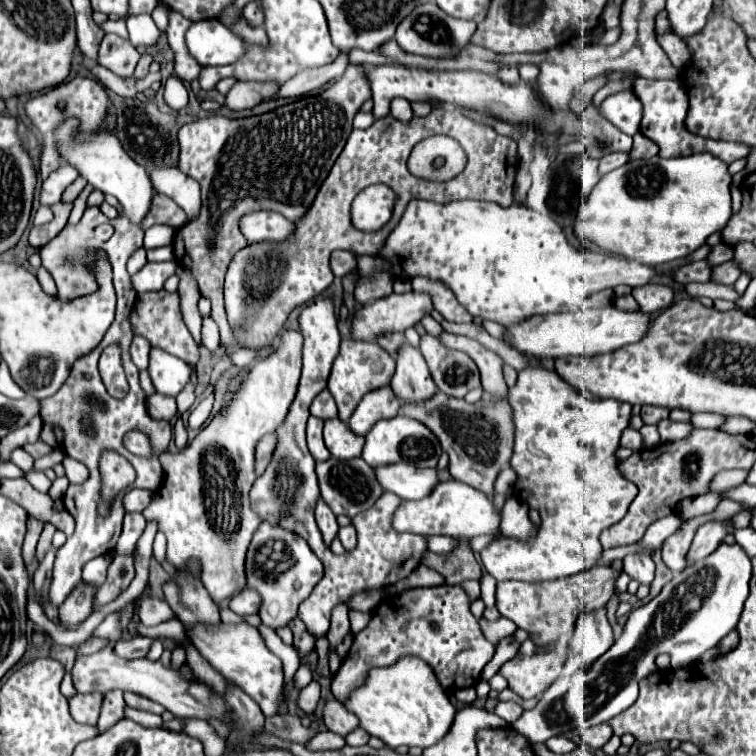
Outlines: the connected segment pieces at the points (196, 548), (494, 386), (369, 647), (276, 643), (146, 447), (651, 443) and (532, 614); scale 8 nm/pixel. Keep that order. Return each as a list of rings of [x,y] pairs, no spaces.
[[[287,329],[279,337],[277,349],[267,355],[265,359],[257,361],[245,379],[243,387],[237,391],[229,407],[217,415],[183,451],[179,453],[163,453],[159,457],[161,467],[165,471],[165,481],[155,493],[155,501],[143,511],[145,519],[157,519],[159,531],[167,537],[167,559],[173,563],[173,567],[185,565],[191,557],[201,559],[203,571],[201,581],[205,589],[209,591],[211,599],[215,603],[231,599],[237,591],[245,587],[245,553],[251,543],[251,537],[255,529],[259,527],[261,519],[257,513],[249,507],[249,489],[255,481],[255,445],[265,433],[273,433],[283,421],[289,411],[291,401],[295,399],[299,375],[301,375],[301,347],[303,347],[303,335],[299,331]]]
[[[443,331],[439,335],[439,341],[449,349],[465,351],[477,363],[477,367],[481,371],[483,389],[501,397],[501,399],[507,399],[507,385],[503,381],[503,359],[497,353],[485,349],[475,339],[469,339],[469,337],[463,337],[463,335],[453,335],[453,333],[447,333],[447,331]]]
[[[459,585],[407,589],[399,595],[397,603],[379,603],[371,613],[369,625],[355,635],[347,657],[331,679],[335,699],[345,701],[349,693],[363,683],[371,667],[387,667],[403,655],[415,655],[427,661],[443,689],[477,685],[483,667],[495,653],[495,645],[479,631],[479,623],[471,615],[469,605],[471,603]]]
[[[259,625],[257,627],[257,631],[263,635],[263,639],[265,639],[265,643],[267,643],[267,649],[271,649],[277,657],[281,657],[281,661],[283,661],[283,665],[285,665],[285,683],[291,683],[293,681],[293,675],[295,675],[295,671],[297,671],[297,667],[299,667],[299,657],[297,657],[297,653],[295,653],[295,649],[291,647],[291,645],[285,645],[279,637],[277,637],[277,633],[273,631],[273,629],[269,629],[269,627],[265,627],[265,625]]]
[[[129,431],[129,433],[125,435],[125,447],[127,447],[131,453],[139,455],[139,457],[149,457],[149,455],[153,453],[147,435],[143,435],[141,431]]]
[[[643,425],[639,431],[643,435],[643,447],[645,449],[659,445],[659,433],[657,433],[657,427],[655,425]]]
[[[583,571],[565,579],[543,581],[543,583],[521,583],[521,581],[501,581],[497,583],[497,609],[503,617],[511,619],[517,627],[529,631],[537,647],[547,647],[559,641],[563,633],[573,629],[575,619],[581,611],[593,611],[605,607],[615,595],[615,581],[619,571]]]

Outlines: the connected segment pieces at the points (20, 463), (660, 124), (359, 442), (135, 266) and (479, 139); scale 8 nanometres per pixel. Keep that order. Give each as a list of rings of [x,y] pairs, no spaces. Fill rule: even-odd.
[[[17,449],[17,451],[13,451],[11,461],[13,461],[17,467],[21,467],[23,471],[29,471],[29,467],[33,467],[33,457],[31,457],[25,449]]]
[[[637,77],[633,83],[633,91],[643,103],[641,133],[659,145],[661,157],[683,157],[693,153],[711,152],[717,159],[725,163],[733,163],[735,159],[747,157],[747,153],[751,151],[751,147],[745,147],[743,143],[706,139],[687,131],[685,115],[689,108],[689,99],[687,99],[687,91],[679,81],[655,81],[655,79]]]
[[[327,419],[325,427],[323,427],[323,439],[325,445],[329,449],[329,453],[335,459],[353,459],[353,457],[361,457],[363,445],[365,445],[365,437],[355,435],[347,423],[343,423],[341,419]]]
[[[139,247],[139,249],[131,255],[131,259],[127,261],[127,271],[129,275],[135,275],[145,263],[147,263],[147,259],[145,259],[145,249]]]
[[[435,107],[427,117],[413,117],[411,121],[399,121],[393,115],[387,115],[387,119],[377,119],[369,129],[353,129],[343,153],[331,167],[323,187],[319,187],[315,203],[307,209],[303,219],[293,221],[295,235],[291,241],[251,243],[233,255],[225,275],[225,311],[231,331],[235,331],[237,345],[255,351],[273,345],[287,321],[287,315],[297,305],[321,295],[321,291],[333,281],[333,273],[329,269],[331,251],[351,249],[359,255],[377,255],[385,237],[399,223],[411,199],[429,199],[437,203],[477,199],[509,207],[513,203],[517,163],[517,143],[511,137],[503,137],[487,125],[467,119],[457,109]],[[431,135],[447,135],[457,139],[467,155],[465,169],[451,181],[425,181],[411,175],[407,169],[411,149]],[[373,183],[391,187],[397,199],[391,219],[379,231],[365,233],[351,223],[351,203],[359,191]]]

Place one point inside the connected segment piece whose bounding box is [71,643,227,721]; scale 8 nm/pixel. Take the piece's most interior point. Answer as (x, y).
(103, 671)

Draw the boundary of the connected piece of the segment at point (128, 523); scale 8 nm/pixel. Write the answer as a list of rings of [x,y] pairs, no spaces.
[[[125,513],[123,533],[117,543],[117,553],[133,553],[133,547],[137,545],[143,529],[145,529],[145,519],[141,513]]]

